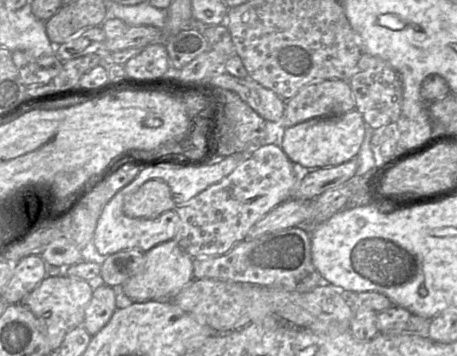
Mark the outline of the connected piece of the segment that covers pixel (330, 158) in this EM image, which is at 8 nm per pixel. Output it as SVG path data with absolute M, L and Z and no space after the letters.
M357 109L339 116L314 118L285 128L281 148L301 171L337 166L358 155L365 127L366 122Z

